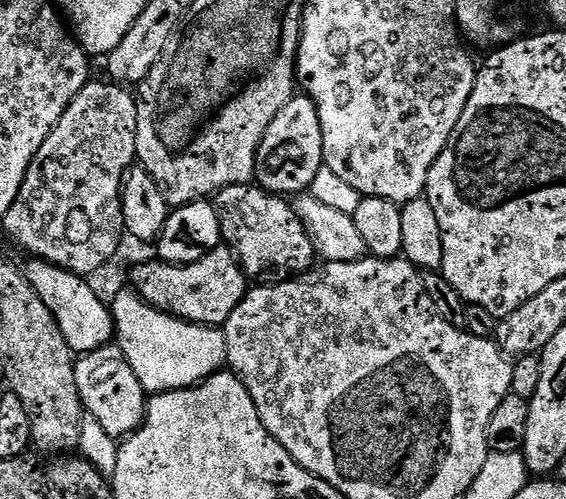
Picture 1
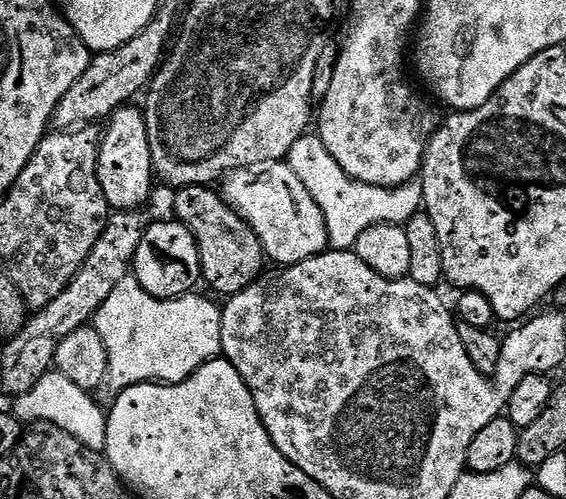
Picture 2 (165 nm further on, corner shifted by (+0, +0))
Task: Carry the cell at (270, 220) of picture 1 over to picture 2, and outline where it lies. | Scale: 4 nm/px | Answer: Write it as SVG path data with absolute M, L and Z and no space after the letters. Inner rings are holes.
M191 184L176 188L174 194L172 208L176 211L173 212L175 219L185 224L198 242L203 283L208 283L220 298L233 296L250 287L266 268L264 247L258 234L254 234L251 226L233 208L229 208L215 187Z

